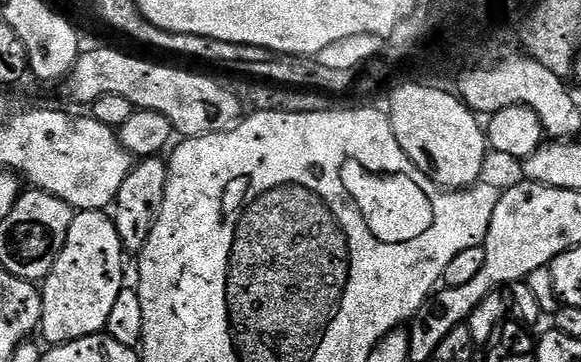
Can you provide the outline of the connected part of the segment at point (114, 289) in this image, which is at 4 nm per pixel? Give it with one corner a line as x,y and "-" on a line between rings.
81,210
75,213
69,224
69,236
65,236
65,248
57,256
53,268
42,279
43,321
41,335
51,346
64,346
67,342
76,342
94,334
106,331
109,311
117,296
125,288
123,282
123,258
125,251
121,236
115,227
114,217
107,210

